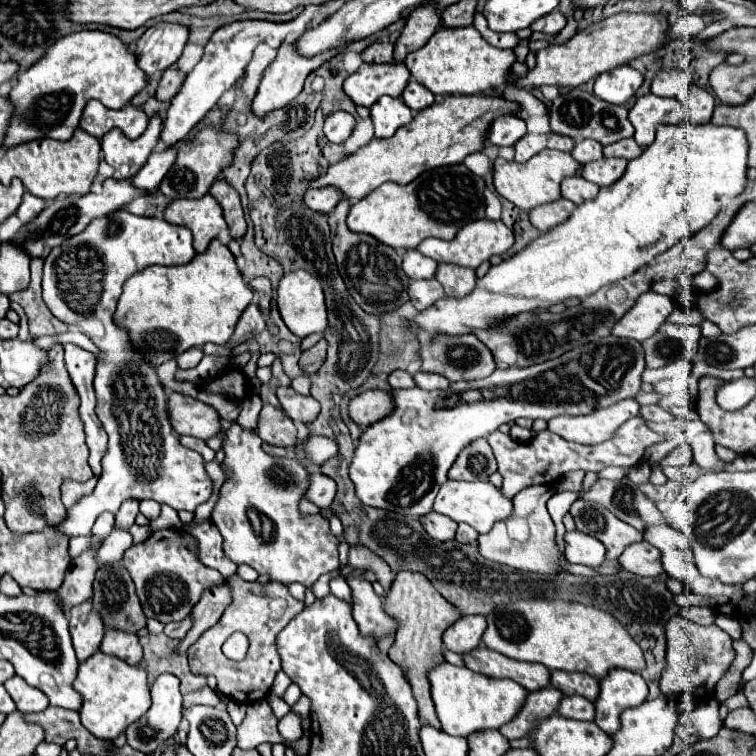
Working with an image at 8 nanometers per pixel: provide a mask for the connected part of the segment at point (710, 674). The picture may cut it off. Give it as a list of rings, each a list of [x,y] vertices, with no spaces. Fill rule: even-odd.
[[[675,615],[665,625],[665,639],[667,639],[667,653],[665,653],[665,669],[661,673],[661,693],[665,697],[681,699],[681,701],[705,701],[713,697],[717,681],[723,677],[725,669],[735,657],[731,637],[721,631],[717,625],[693,625],[681,615]],[[691,651],[703,653],[707,659],[697,659]]]

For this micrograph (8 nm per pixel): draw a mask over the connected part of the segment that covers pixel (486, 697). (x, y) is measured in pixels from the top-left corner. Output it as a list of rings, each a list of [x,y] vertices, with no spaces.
[[[441,663],[429,669],[427,679],[431,683],[431,697],[443,731],[455,737],[467,737],[469,733],[483,729],[499,729],[519,713],[527,697],[527,691],[521,689],[515,681],[489,679],[485,675],[473,673],[471,669],[455,667],[449,663]]]

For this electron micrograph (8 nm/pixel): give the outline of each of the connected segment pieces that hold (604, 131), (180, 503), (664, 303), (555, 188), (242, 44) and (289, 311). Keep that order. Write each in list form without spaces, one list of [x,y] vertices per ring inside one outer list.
[[[571,89],[569,93],[563,93],[553,101],[553,115],[549,113],[549,117],[551,117],[551,131],[557,135],[567,135],[567,137],[573,137],[575,141],[595,139],[601,145],[609,145],[625,137],[633,137],[635,129],[629,123],[627,113],[629,109],[623,105],[613,105],[607,101],[601,101],[593,93]]]
[[[123,209],[111,213],[111,217],[101,217],[85,229],[85,233],[79,233],[77,237],[71,237],[65,241],[65,245],[53,249],[49,257],[45,259],[43,267],[43,301],[51,309],[51,313],[67,323],[75,325],[81,333],[85,333],[103,353],[101,361],[97,363],[97,377],[95,377],[95,393],[97,393],[97,417],[101,419],[107,435],[109,435],[109,453],[103,457],[103,473],[99,477],[99,483],[91,495],[81,497],[69,511],[65,521],[61,521],[55,529],[63,535],[79,537],[89,535],[95,519],[103,511],[117,513],[123,501],[135,499],[153,499],[157,503],[165,503],[173,507],[175,511],[195,511],[197,505],[205,503],[211,493],[213,485],[209,475],[205,473],[205,461],[199,453],[181,447],[179,439],[173,433],[171,423],[167,421],[167,393],[159,383],[159,377],[155,369],[143,361],[143,355],[133,351],[129,345],[129,337],[123,335],[121,329],[117,329],[113,321],[113,313],[121,295],[123,283],[135,275],[137,271],[143,271],[149,265],[181,265],[189,263],[195,257],[193,249],[193,237],[189,229],[171,225],[163,219],[153,217],[137,217]]]
[[[653,291],[637,297],[635,305],[613,325],[611,335],[645,341],[665,323],[667,315],[675,309],[675,299]]]
[[[541,151],[525,163],[505,161],[497,157],[493,161],[493,185],[501,197],[505,197],[507,201],[511,201],[523,211],[531,211],[533,207],[557,201],[561,197],[561,191],[559,191],[561,181],[569,175],[575,175],[579,167],[581,165],[571,157],[571,153],[565,153],[565,151]]]
[[[309,5],[309,7],[303,9],[303,13],[297,19],[293,19],[289,23],[237,21],[237,23],[231,23],[231,25],[225,25],[225,27],[217,29],[213,33],[211,41],[205,45],[205,53],[203,53],[201,61],[185,77],[179,93],[171,99],[171,107],[167,109],[167,117],[163,121],[163,131],[161,131],[161,141],[165,143],[165,147],[173,147],[179,141],[181,141],[181,145],[185,143],[183,139],[189,135],[189,131],[205,117],[205,113],[209,109],[213,109],[217,105],[219,97],[243,77],[245,67],[249,65],[249,61],[253,57],[253,51],[259,43],[279,47],[289,33],[303,33],[317,9],[319,9],[317,5]]]
[[[291,271],[285,273],[277,287],[277,309],[281,313],[281,319],[289,327],[289,331],[297,337],[307,337],[311,333],[323,333],[327,329],[327,309],[325,309],[325,297],[321,283],[305,273],[305,271]]]

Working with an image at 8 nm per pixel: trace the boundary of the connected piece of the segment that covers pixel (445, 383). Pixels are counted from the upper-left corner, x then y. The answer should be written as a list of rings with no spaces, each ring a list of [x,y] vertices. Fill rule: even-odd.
[[[419,371],[419,373],[413,375],[413,379],[415,379],[417,387],[421,387],[421,389],[425,389],[425,391],[447,389],[447,387],[449,387],[449,379],[445,379],[445,377],[441,377],[441,375],[435,375],[435,373],[423,373],[423,371]]]

